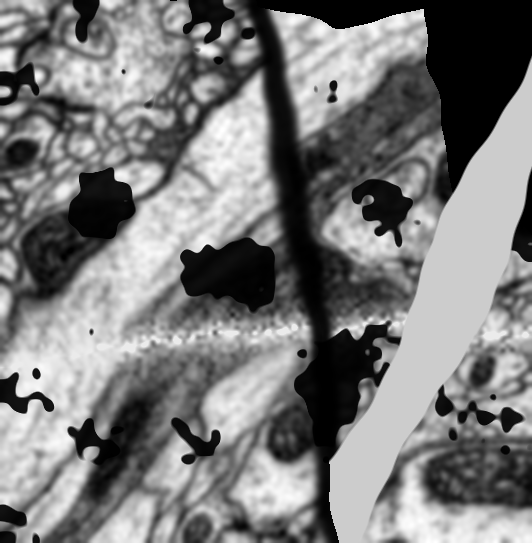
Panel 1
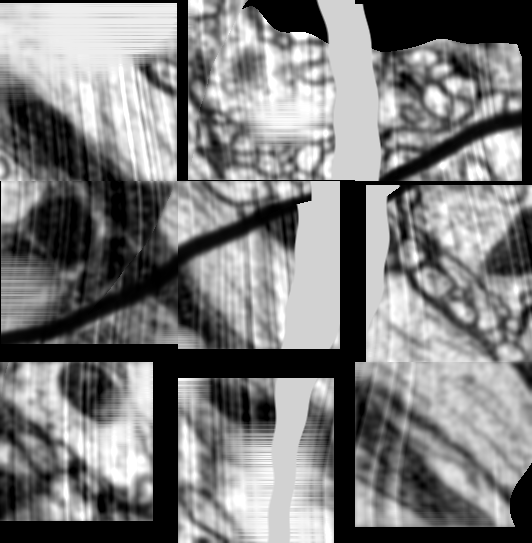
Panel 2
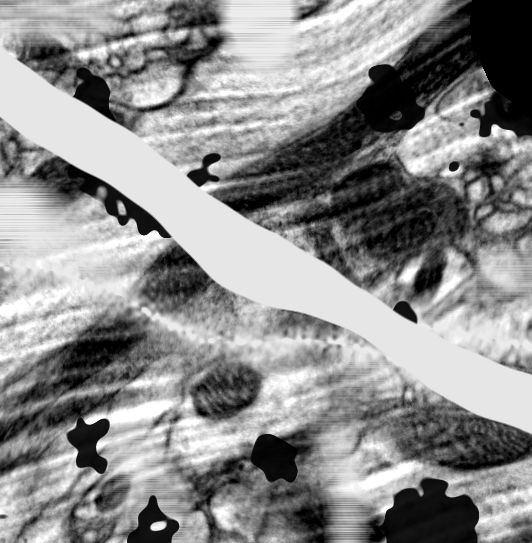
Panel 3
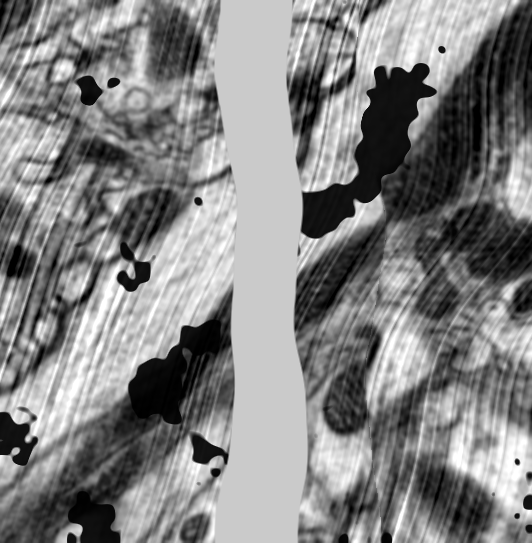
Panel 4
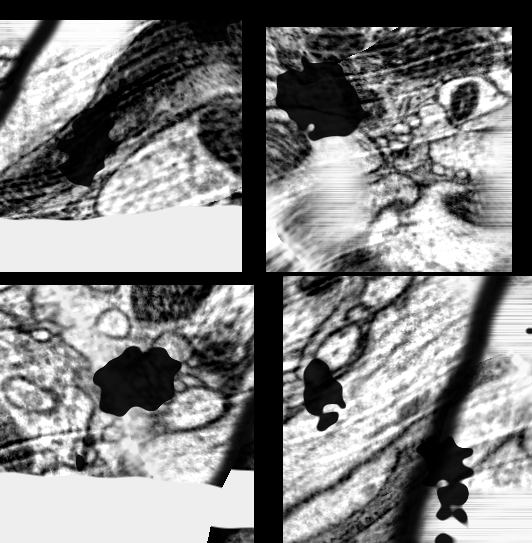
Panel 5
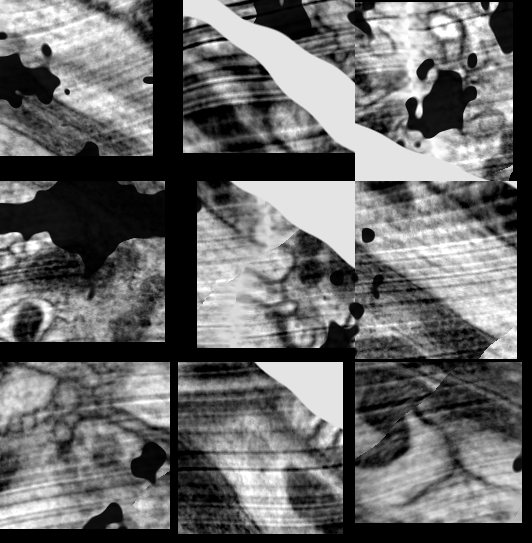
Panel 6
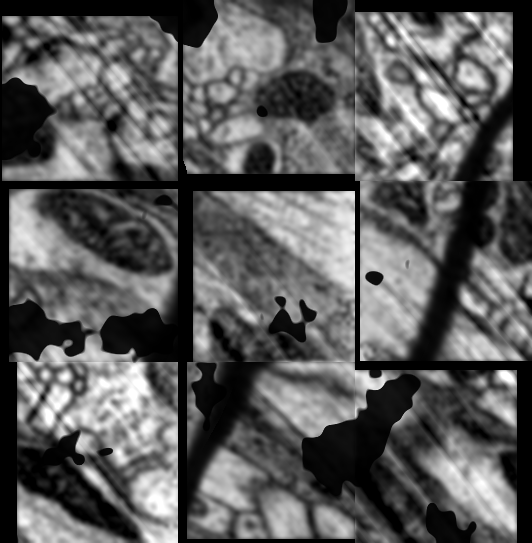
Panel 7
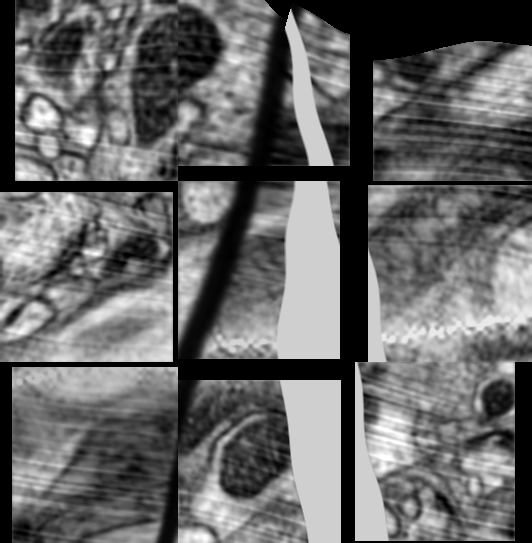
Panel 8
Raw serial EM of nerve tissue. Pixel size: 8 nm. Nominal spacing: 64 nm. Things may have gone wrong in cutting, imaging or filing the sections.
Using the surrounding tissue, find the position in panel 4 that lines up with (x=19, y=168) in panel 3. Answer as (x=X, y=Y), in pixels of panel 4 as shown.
(x=105, y=209)

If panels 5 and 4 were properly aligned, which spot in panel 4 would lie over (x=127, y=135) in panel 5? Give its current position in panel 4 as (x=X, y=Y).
(x=514, y=111)

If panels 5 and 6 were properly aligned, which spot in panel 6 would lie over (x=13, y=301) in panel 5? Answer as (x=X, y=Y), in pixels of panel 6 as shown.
(x=477, y=30)

